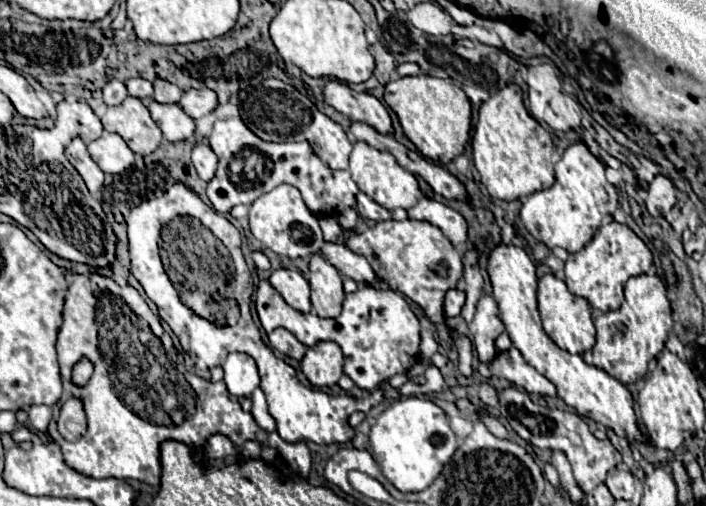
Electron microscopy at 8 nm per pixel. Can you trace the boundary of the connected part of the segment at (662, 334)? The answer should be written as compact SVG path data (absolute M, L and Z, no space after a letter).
M636 275L630 277L624 287L626 299L616 311L602 313L596 325L596 345L582 357L586 363L596 365L628 385L648 373L650 361L664 349L668 335L672 333L672 307L666 297L666 285L658 275Z

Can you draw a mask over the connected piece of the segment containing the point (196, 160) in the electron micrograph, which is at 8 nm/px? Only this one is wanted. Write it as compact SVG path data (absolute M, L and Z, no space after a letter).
M200 143L192 149L192 165L194 165L200 179L210 181L214 177L214 173L216 173L216 155L210 149L210 145Z

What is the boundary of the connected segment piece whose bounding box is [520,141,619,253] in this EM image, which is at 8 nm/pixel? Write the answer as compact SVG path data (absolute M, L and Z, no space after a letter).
M582 141L572 143L554 169L556 183L544 191L528 195L520 209L520 219L530 235L550 249L562 247L568 253L576 253L594 237L602 217L612 215L619 207L618 190L606 181L604 163L598 161Z

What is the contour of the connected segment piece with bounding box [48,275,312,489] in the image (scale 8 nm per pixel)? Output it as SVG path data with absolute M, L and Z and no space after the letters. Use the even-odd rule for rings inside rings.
M76 275L68 287L66 303L62 309L62 325L56 339L63 392L54 405L54 421L50 423L48 433L60 445L64 461L70 469L94 479L138 479L158 489L162 475L162 441L180 441L192 449L202 451L212 435L222 433L236 447L242 447L246 441L258 441L260 445L276 449L278 457L274 465L282 475L298 475L308 479L312 455L306 443L286 443L278 433L266 433L258 429L258 425L254 425L254 417L242 411L238 401L230 399L224 383L210 383L202 377L196 377L192 385L190 377L182 373L176 363L176 357L182 355L174 349L170 335L164 333L160 323L156 327L154 321L142 321L132 305L148 303L144 299L140 301L134 287L120 287L102 275ZM98 329L104 359L98 349ZM82 357L92 361L94 373L90 381L80 387L72 381L72 369ZM114 387L122 401L116 397ZM72 395L80 395L84 399L84 411L88 415L88 431L78 441L66 441L56 429L61 407Z

